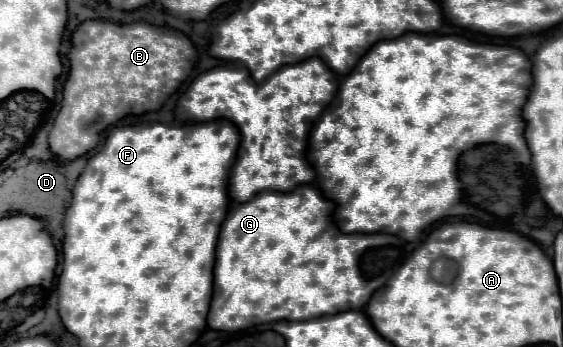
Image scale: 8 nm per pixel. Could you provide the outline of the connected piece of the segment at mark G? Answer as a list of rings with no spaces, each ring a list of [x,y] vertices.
[[[317,185],[297,187],[295,191],[289,191],[289,193],[287,191],[263,191],[245,203],[237,203],[233,207],[233,211],[227,215],[227,219],[221,227],[221,233],[219,233],[217,261],[215,261],[215,289],[213,289],[209,317],[207,317],[209,327],[217,329],[217,331],[241,331],[241,329],[247,329],[253,325],[281,321],[281,319],[305,321],[305,319],[313,319],[313,317],[321,317],[321,315],[335,315],[335,313],[349,311],[349,309],[363,309],[369,303],[371,295],[381,285],[387,283],[387,279],[391,277],[391,267],[395,273],[395,269],[407,259],[407,255],[409,255],[409,251],[405,251],[407,243],[391,233],[351,233],[351,235],[343,233],[333,221],[333,211],[335,211],[335,203],[331,199],[327,199]]]

